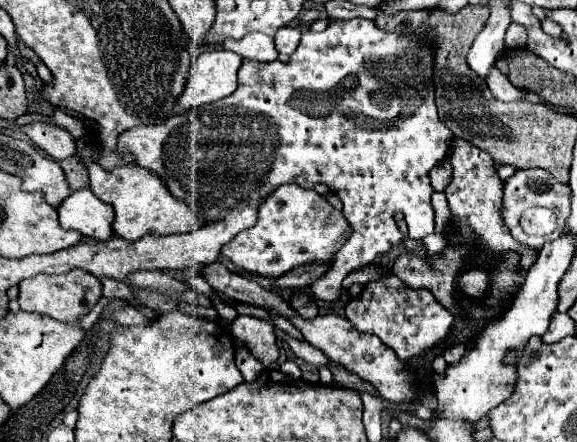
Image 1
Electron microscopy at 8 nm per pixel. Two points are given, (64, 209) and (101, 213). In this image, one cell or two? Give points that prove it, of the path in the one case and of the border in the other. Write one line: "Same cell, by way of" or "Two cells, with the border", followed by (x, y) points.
Same cell, by way of (63, 211), (85, 218)

